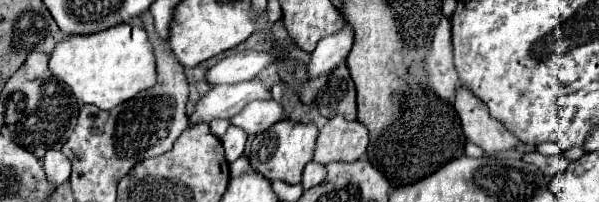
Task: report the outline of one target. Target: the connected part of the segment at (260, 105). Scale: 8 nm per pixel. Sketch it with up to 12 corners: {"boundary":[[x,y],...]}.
{"boundary":[[277,101],[249,103],[229,123],[257,135],[287,119]]}

